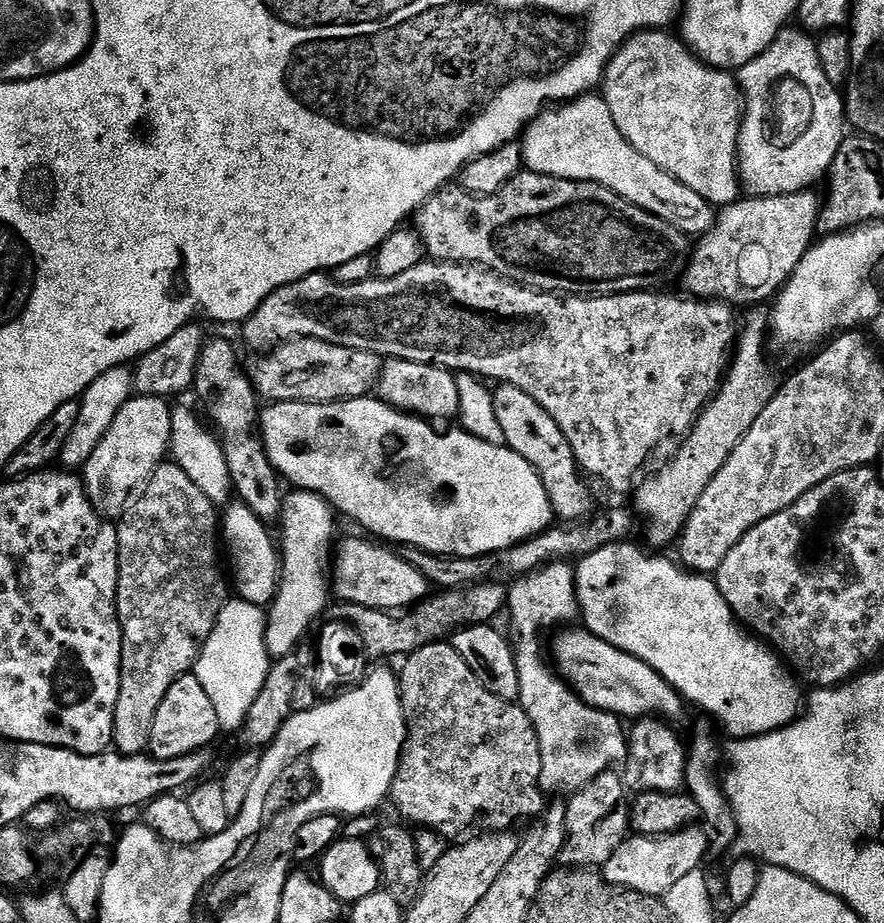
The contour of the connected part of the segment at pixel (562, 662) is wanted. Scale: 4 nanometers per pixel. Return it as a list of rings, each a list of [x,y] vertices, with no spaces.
[[[572,626],[557,631],[555,636],[552,648],[550,644],[554,667],[568,683],[568,687],[590,706],[612,712],[621,718],[663,718],[668,722],[676,722],[686,709],[680,693],[650,666],[646,666],[646,662],[610,646],[610,642],[598,638],[593,632]]]

